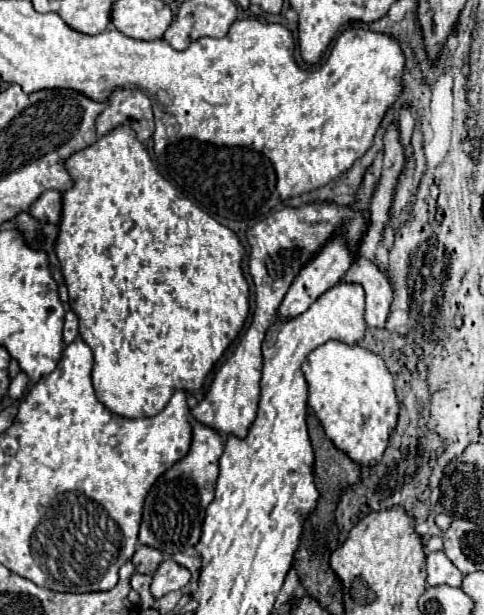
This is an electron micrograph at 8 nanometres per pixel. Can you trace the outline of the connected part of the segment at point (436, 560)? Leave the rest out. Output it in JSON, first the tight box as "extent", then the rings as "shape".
{"extent":[426,550,464,586],"shape":[[[442,550],[428,554],[426,572],[428,572],[428,584],[430,586],[438,586],[438,584],[460,586],[462,578],[464,578],[464,574],[448,560],[448,556]]]}

